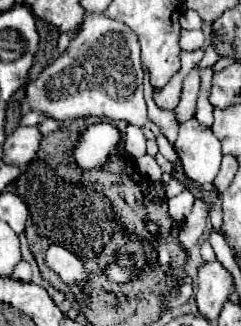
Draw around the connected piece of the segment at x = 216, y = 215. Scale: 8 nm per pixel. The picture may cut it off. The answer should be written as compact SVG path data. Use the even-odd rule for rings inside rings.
M214 190L214 196L216 196L216 206L210 210L210 222L212 222L212 228L216 230L216 232L220 232L220 234L224 234L224 230L222 230L222 208L220 208L220 200L218 200L218 194L216 194L216 190Z

